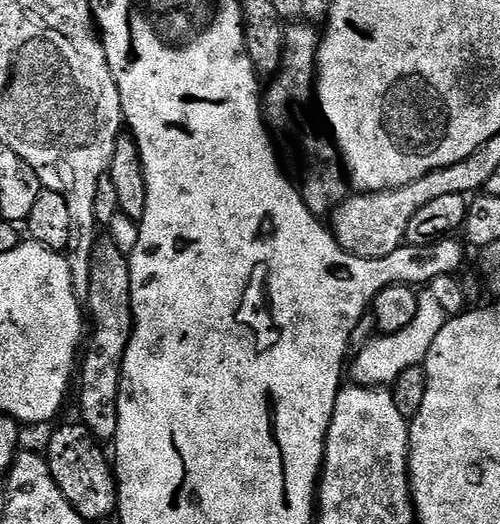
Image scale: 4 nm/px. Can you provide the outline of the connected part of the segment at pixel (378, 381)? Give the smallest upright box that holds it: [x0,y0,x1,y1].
[350,291,449,388]

